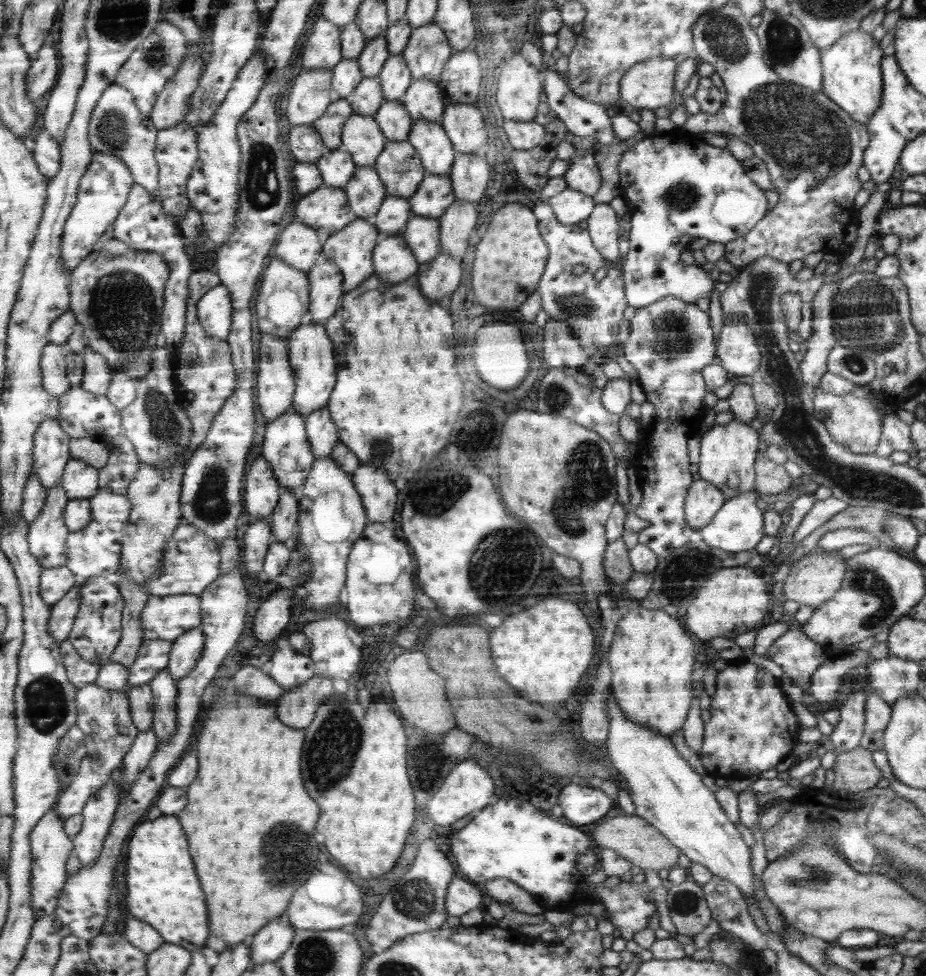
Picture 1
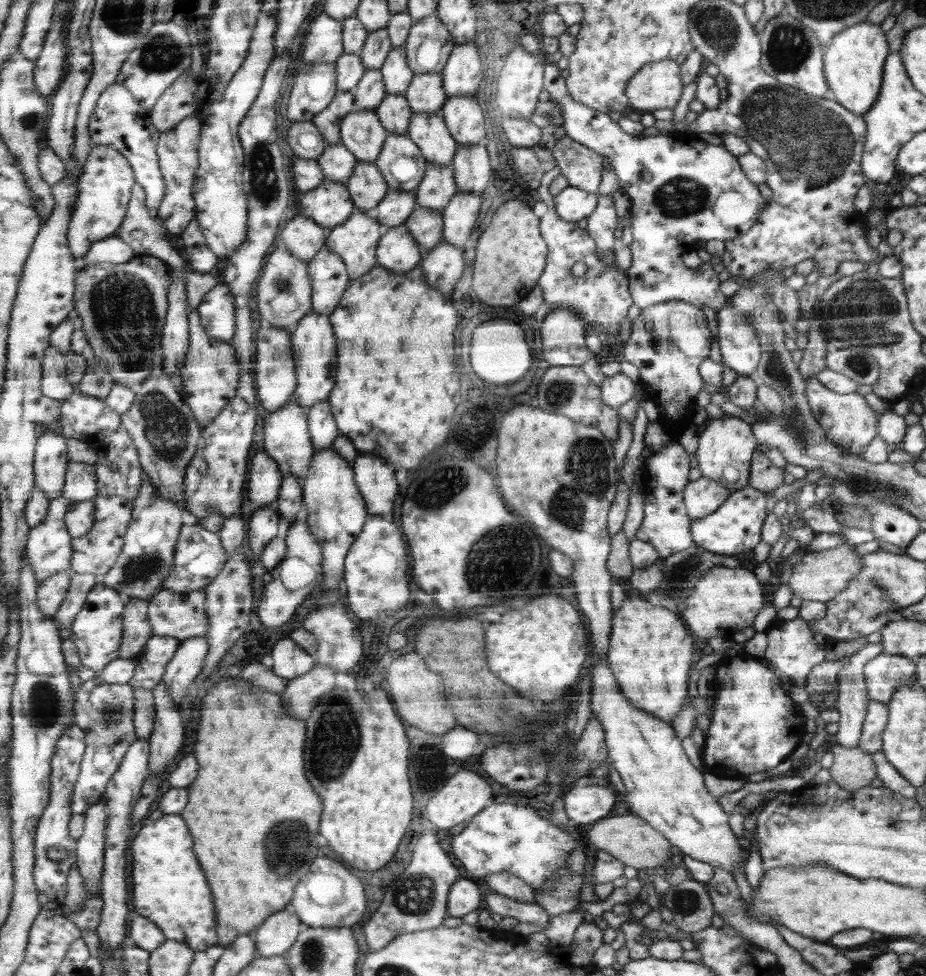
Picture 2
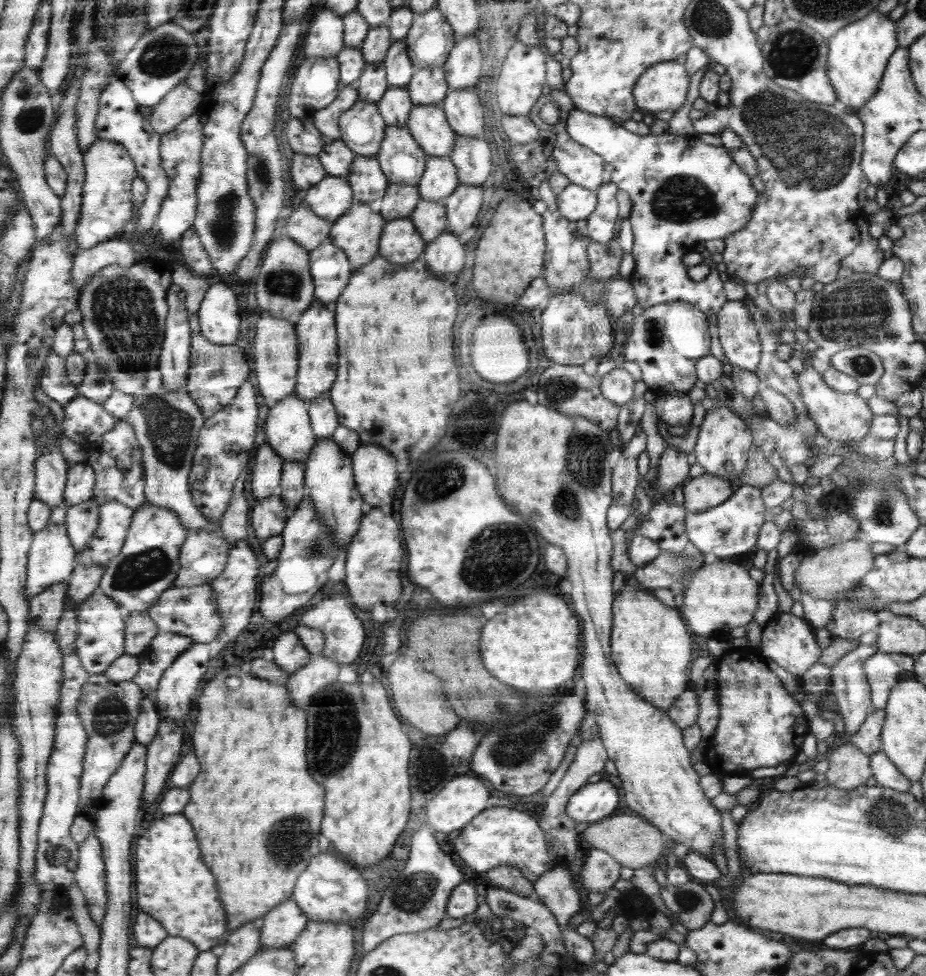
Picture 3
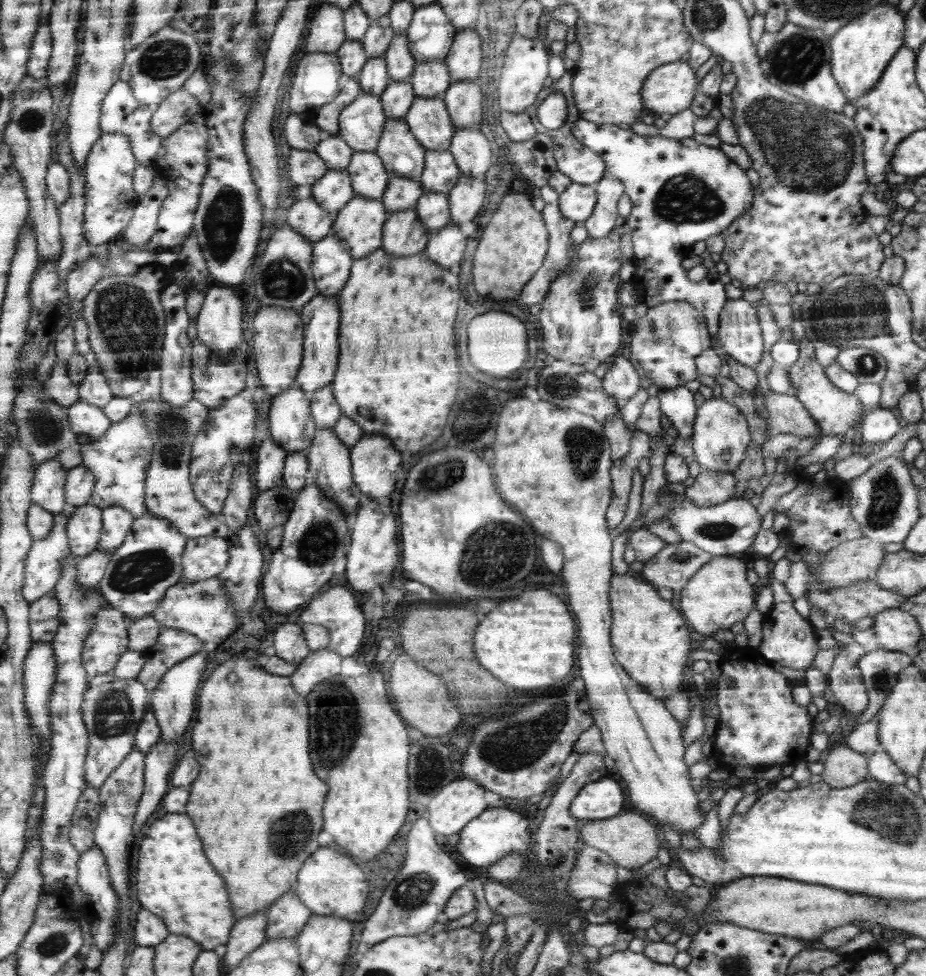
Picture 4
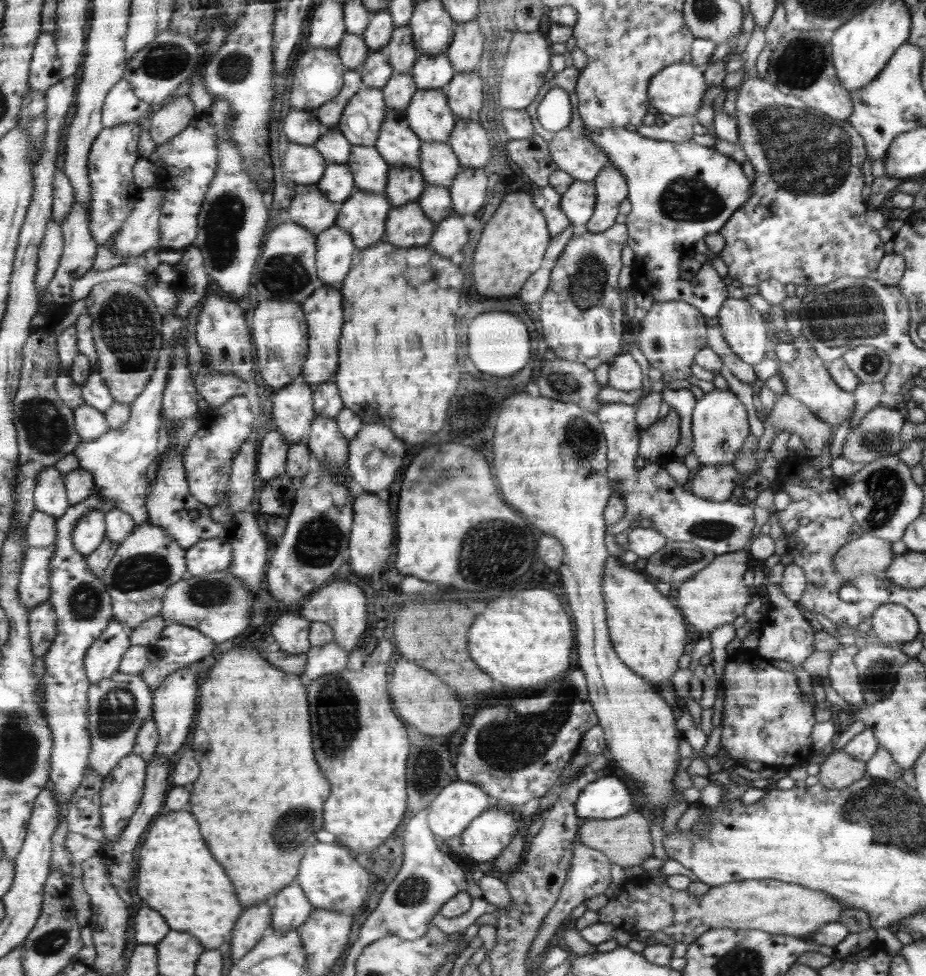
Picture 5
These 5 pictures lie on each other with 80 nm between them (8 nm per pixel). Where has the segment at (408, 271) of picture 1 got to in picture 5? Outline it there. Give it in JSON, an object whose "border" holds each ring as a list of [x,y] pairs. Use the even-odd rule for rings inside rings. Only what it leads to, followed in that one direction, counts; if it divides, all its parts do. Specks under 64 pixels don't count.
{"border":[[[418,200],[392,209],[387,217],[384,240],[396,247],[410,249],[428,246],[434,236],[435,223]]]}

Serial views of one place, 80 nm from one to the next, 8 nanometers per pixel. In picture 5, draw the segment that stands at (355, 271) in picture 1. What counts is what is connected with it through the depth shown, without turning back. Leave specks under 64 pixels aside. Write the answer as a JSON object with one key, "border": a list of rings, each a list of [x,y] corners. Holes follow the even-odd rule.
{"border":[[[356,190],[343,203],[335,225],[352,237],[357,251],[368,249],[386,237],[391,206],[385,194]]]}

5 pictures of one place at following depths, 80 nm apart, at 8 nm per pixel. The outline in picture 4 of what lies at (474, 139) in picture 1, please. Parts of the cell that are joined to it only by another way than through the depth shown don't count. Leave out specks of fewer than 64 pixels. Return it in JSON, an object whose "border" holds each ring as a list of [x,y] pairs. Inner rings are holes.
{"border":[[[457,79],[442,95],[456,129],[474,128],[482,120],[482,92],[474,79]]]}

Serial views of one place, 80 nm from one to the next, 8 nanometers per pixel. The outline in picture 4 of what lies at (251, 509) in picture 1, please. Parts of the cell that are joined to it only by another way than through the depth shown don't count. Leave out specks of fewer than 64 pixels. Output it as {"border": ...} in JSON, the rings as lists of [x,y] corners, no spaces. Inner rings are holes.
{"border":[[[268,438],[256,448],[256,490],[263,493],[265,490],[281,482],[281,476],[288,453],[272,439]]]}

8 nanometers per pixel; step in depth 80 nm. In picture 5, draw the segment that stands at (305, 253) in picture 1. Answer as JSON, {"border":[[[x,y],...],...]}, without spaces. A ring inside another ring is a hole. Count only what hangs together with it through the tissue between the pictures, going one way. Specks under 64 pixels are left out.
{"border":[[[312,184],[306,194],[296,194],[288,214],[292,223],[298,223],[312,234],[319,236],[323,230],[330,229],[338,220],[342,203],[331,202],[317,184]]]}

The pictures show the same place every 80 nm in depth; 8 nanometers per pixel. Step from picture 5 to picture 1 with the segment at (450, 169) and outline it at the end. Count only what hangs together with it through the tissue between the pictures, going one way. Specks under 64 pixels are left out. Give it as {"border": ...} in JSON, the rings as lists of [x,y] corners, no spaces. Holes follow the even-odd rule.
{"border":[[[426,173],[419,190],[416,190],[410,199],[413,216],[439,219],[444,215],[446,209],[456,201],[454,193],[454,184],[452,184],[450,174]]]}

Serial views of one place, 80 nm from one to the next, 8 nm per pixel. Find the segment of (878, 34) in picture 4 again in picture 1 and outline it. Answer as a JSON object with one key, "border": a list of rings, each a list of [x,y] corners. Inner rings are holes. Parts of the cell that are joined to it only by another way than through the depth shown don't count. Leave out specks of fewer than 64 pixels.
{"border":[[[858,28],[845,34],[822,55],[823,84],[820,91],[839,103],[852,118],[868,124],[883,100],[883,58],[880,42],[872,39],[870,31]]]}

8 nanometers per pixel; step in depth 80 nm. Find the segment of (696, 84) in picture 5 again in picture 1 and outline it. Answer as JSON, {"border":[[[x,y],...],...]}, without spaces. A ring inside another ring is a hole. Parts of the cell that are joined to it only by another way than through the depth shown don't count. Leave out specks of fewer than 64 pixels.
{"border":[[[656,57],[640,62],[624,78],[624,102],[629,109],[651,111],[674,102],[677,68],[673,58]]]}

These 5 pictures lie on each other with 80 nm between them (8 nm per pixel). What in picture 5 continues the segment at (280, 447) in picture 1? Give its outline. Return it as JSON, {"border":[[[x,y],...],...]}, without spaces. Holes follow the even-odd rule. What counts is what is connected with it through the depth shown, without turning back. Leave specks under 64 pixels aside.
{"border":[[[300,374],[290,385],[270,396],[275,426],[290,445],[306,441],[311,432],[311,424],[316,417],[313,394],[312,386]]]}

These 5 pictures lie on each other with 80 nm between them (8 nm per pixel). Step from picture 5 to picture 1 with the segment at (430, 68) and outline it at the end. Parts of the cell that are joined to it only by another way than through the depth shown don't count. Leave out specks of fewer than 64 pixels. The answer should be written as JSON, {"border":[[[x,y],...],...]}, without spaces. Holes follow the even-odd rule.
{"border":[[[423,78],[414,80],[400,101],[411,115],[413,122],[420,120],[440,122],[446,109],[442,94],[442,86],[438,79]]]}

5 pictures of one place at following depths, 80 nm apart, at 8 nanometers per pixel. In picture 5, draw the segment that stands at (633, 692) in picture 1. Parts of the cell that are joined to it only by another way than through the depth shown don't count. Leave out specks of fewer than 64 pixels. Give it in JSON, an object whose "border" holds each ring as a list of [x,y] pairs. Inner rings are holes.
{"border":[[[615,556],[607,560],[603,595],[608,630],[620,660],[652,685],[670,681],[678,670],[678,660],[686,648],[686,624],[682,614],[656,590],[652,582],[642,576],[642,572],[638,574],[622,568]]]}

